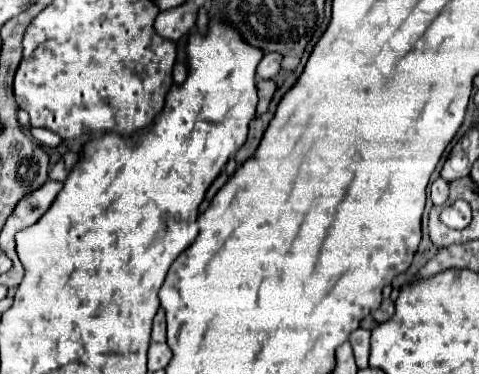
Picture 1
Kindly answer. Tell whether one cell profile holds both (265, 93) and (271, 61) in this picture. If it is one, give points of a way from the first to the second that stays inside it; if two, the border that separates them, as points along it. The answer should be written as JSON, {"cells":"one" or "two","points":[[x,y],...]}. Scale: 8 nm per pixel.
{"cells":"two","points":[[256,79],[274,79]]}

